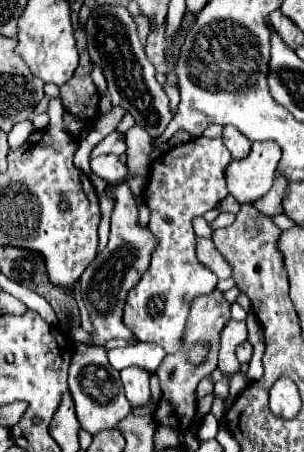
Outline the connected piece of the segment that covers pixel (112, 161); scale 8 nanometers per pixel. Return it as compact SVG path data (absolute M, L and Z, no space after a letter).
M101 155L101 157L93 157L91 159L91 169L97 177L105 179L107 185L113 185L117 181L123 181L129 173L127 165L121 165L117 155Z

